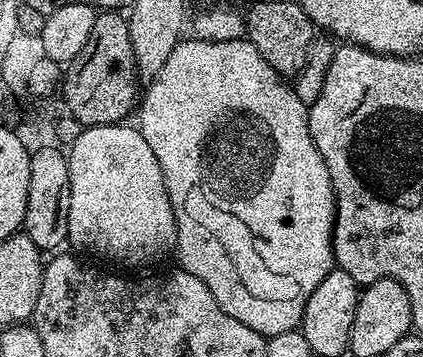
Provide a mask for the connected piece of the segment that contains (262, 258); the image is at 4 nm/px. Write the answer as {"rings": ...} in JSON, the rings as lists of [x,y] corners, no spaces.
{"rings":[[[183,38],[179,40],[176,50],[168,54],[168,62],[160,66],[153,80],[145,85],[146,97],[141,97],[140,107],[137,109],[136,127],[144,134],[144,142],[152,148],[156,162],[164,174],[164,186],[168,190],[168,198],[172,202],[172,210],[176,218],[176,257],[181,271],[192,274],[212,290],[212,298],[236,322],[244,322],[252,330],[256,330],[267,338],[276,334],[284,334],[284,330],[298,328],[302,323],[304,306],[308,298],[312,298],[312,290],[324,282],[324,278],[335,268],[334,247],[334,191],[332,182],[328,178],[328,168],[316,150],[316,142],[312,142],[312,134],[308,126],[308,106],[294,93],[293,87],[256,50],[252,41],[239,38],[212,42],[197,38]]]}

